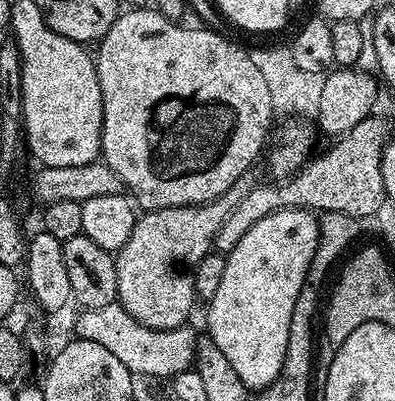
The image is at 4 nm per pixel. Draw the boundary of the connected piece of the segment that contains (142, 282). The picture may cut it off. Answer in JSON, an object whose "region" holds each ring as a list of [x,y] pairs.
{"region":[[[258,163],[243,171],[223,195],[206,204],[144,212],[132,229],[131,238],[114,258],[118,304],[153,330],[173,330],[186,324],[190,320],[193,303],[197,301],[195,267],[212,250],[219,227],[226,222],[236,204],[264,182],[266,173],[266,168]]]}

